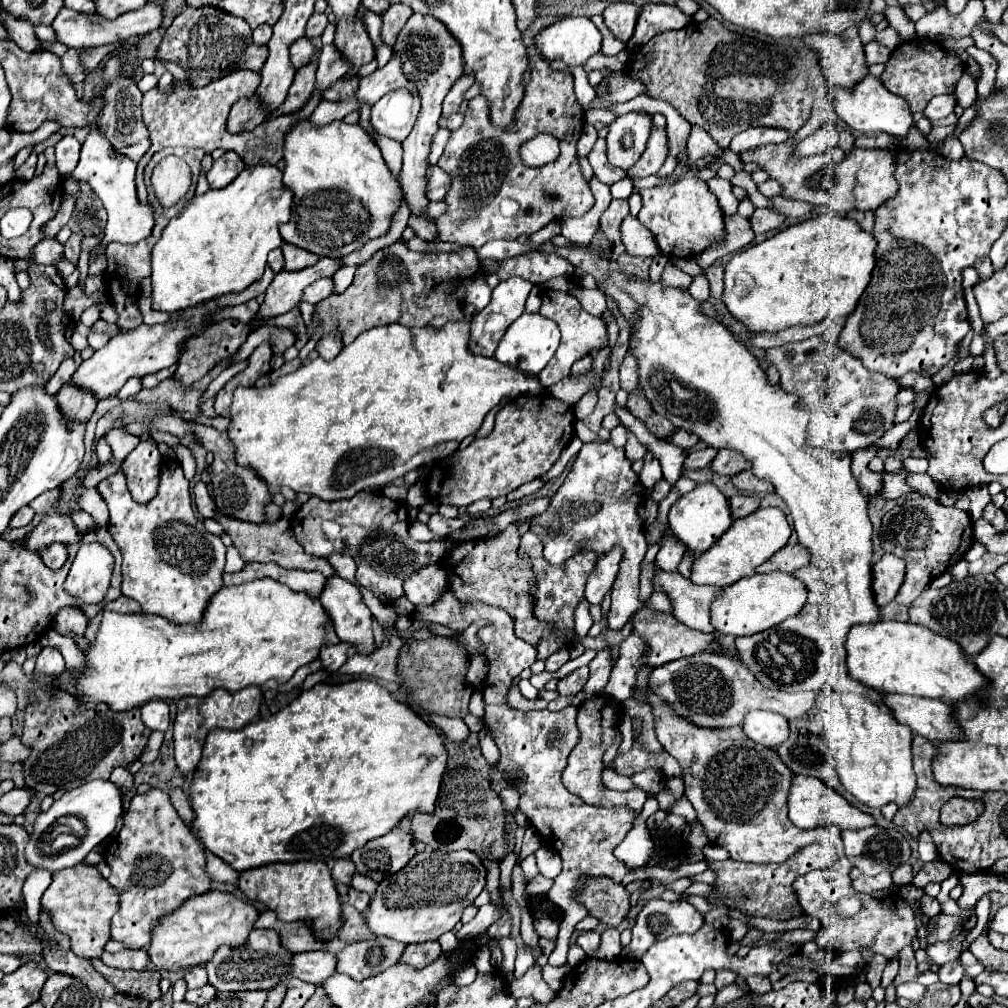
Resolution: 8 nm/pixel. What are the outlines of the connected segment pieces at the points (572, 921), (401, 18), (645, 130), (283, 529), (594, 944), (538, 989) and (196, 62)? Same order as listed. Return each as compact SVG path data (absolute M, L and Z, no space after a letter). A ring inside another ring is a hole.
M449 590L445 596L439 598L433 606L417 606L417 620L419 622L435 622L443 624L453 632L467 628L475 618L493 620L491 626L479 630L479 640L487 646L485 658L489 662L489 674L483 686L483 702L485 702L485 716L483 722L489 726L493 740L501 750L499 764L491 766L491 788L501 792L503 788L517 788L521 794L519 806L525 812L531 826L543 836L543 840L559 852L563 858L563 872L555 878L553 888L549 890L549 900L555 902L561 910L561 930L557 936L557 946L549 956L551 966L565 966L567 964L567 950L571 942L571 934L575 924L585 918L585 908L575 898L575 888L579 878L593 878L593 876L607 876L615 882L621 882L623 876L629 872L615 856L613 848L625 838L625 834L633 826L633 812L627 808L597 808L589 804L581 804L580 799L565 790L561 782L561 772L565 768L567 756L571 754L573 746L579 742L579 730L575 726L577 708L567 706L561 712L551 710L515 710L507 704L507 692L511 688L511 680L521 672L530 668L535 662L535 648L513 632L513 618L505 614L501 608L493 608L489 604L477 602L459 602L459 598ZM551 734L563 734L561 740L553 742Z
M391 4L389 10L385 12L383 18L383 28L381 28L381 38L387 46L395 44L397 32L403 28L403 24L409 20L409 16L413 14L413 10L409 10L409 6L405 4Z
M629 112L619 116L609 126L607 136L607 156L613 166L629 170L647 146L651 132L651 118L647 114Z
M217 514L217 522L231 536L233 546L239 550L239 556L245 562L275 562L275 564L289 568L289 570L315 570L315 572L321 572L325 578L331 578L337 574L327 558L313 558L313 556L305 554L301 544L297 544L297 540L293 538L293 528L287 518L279 518L273 524L269 524L269 522L249 524L249 522L241 522L241 520L233 520L223 514Z
M589 930L589 932L581 932L581 934L577 936L577 944L585 950L585 954L591 954L593 950L599 948L599 934L593 932L593 930Z
M531 966L521 978L513 978L513 982L509 984L509 994L515 1000L521 996L531 996L539 1004L547 1004L555 996L555 992L545 984L539 966Z
M185 8L167 28L159 46L159 58L179 64L187 72L189 82L201 88L233 70L259 72L267 60L267 46L253 44L249 24L237 16L215 8Z

